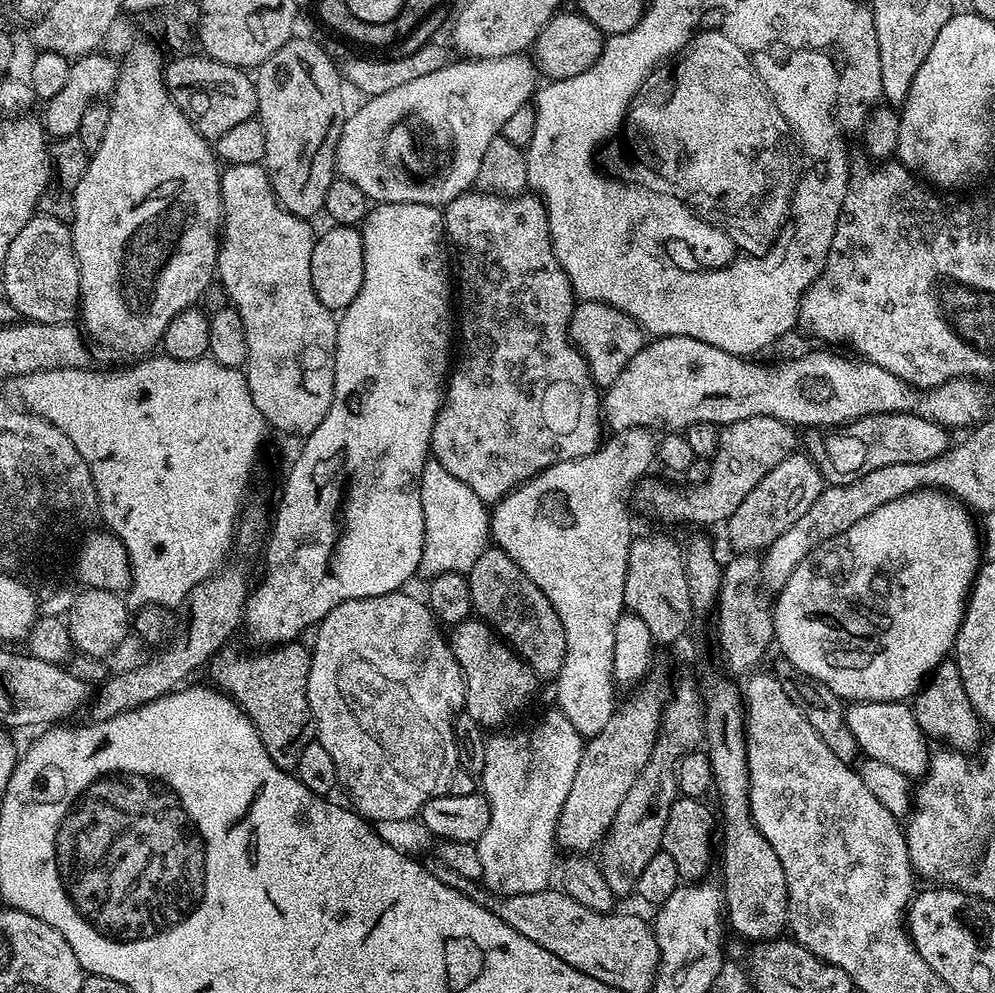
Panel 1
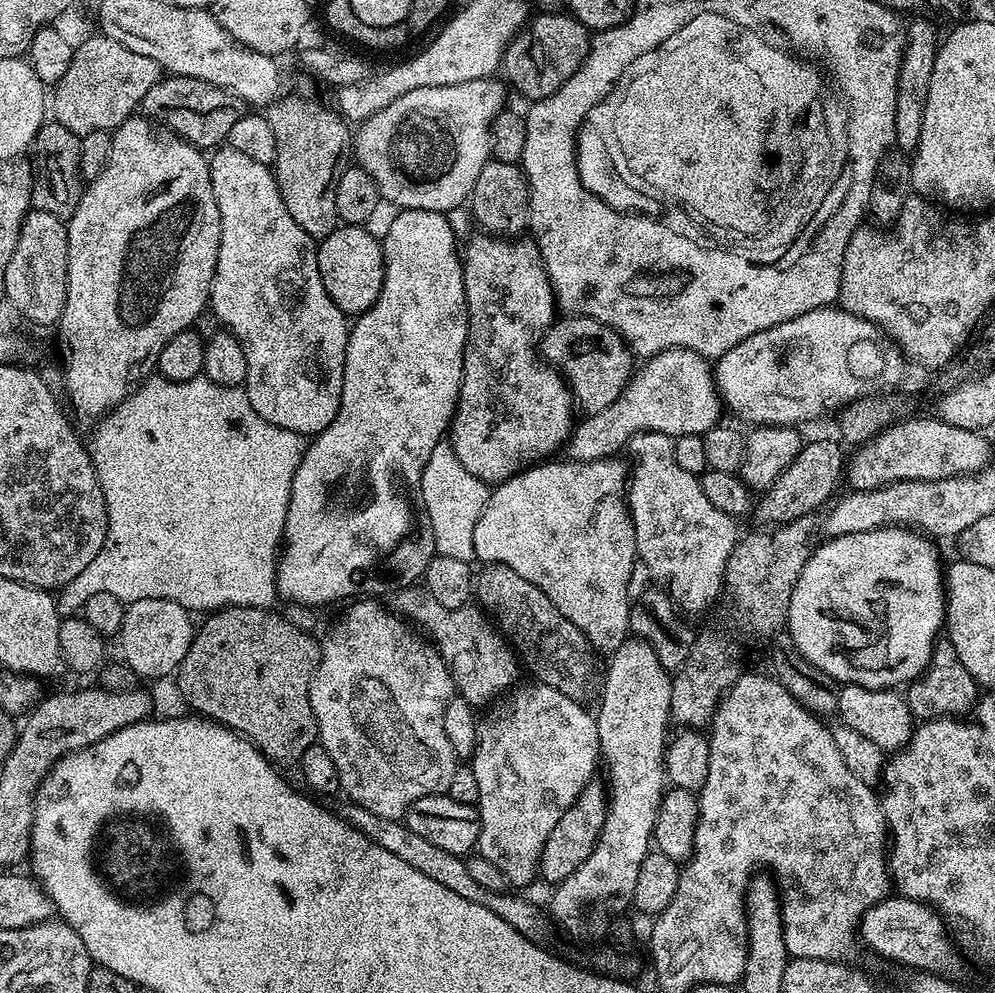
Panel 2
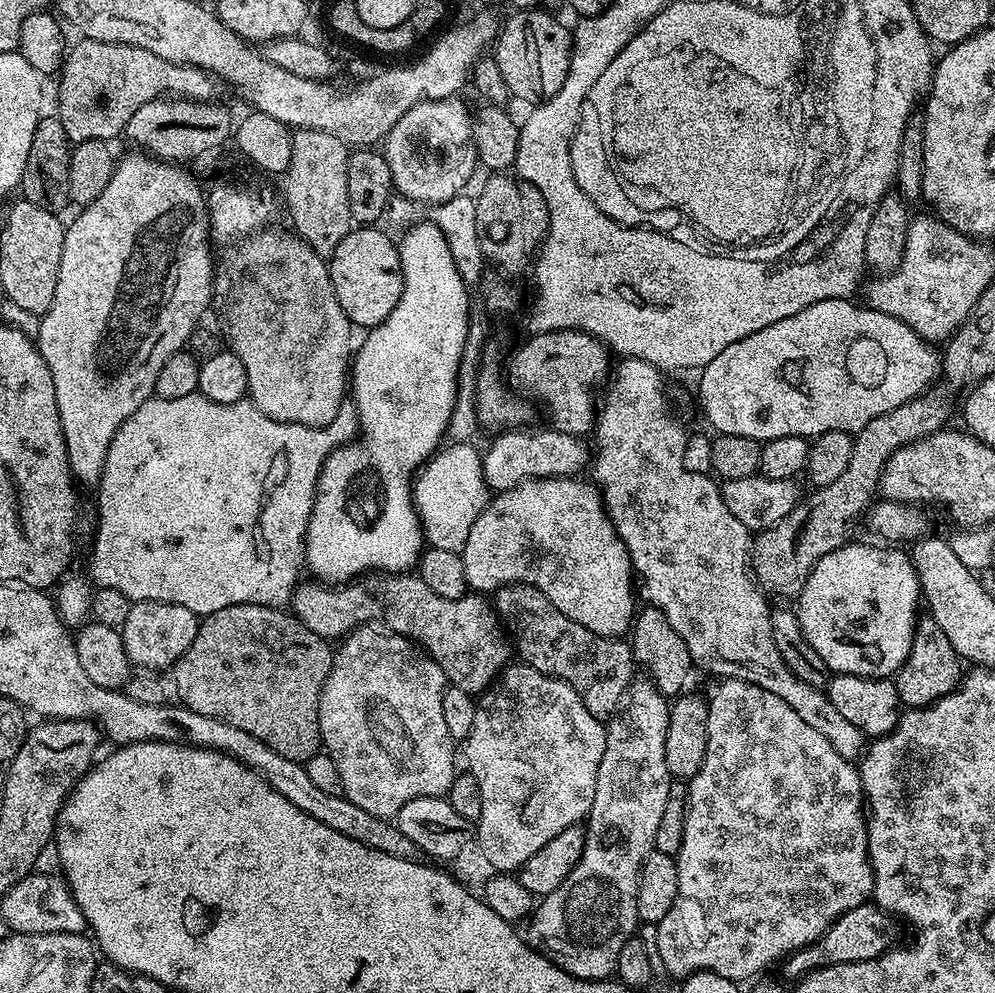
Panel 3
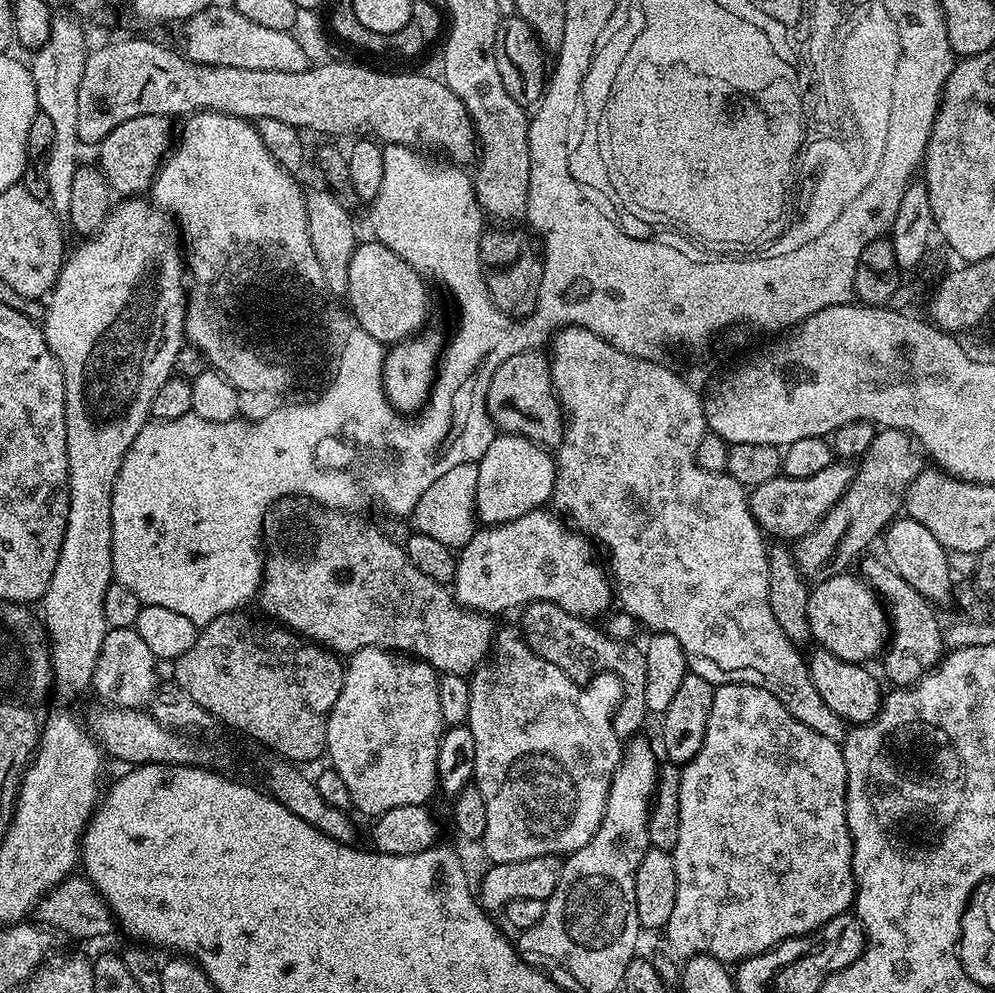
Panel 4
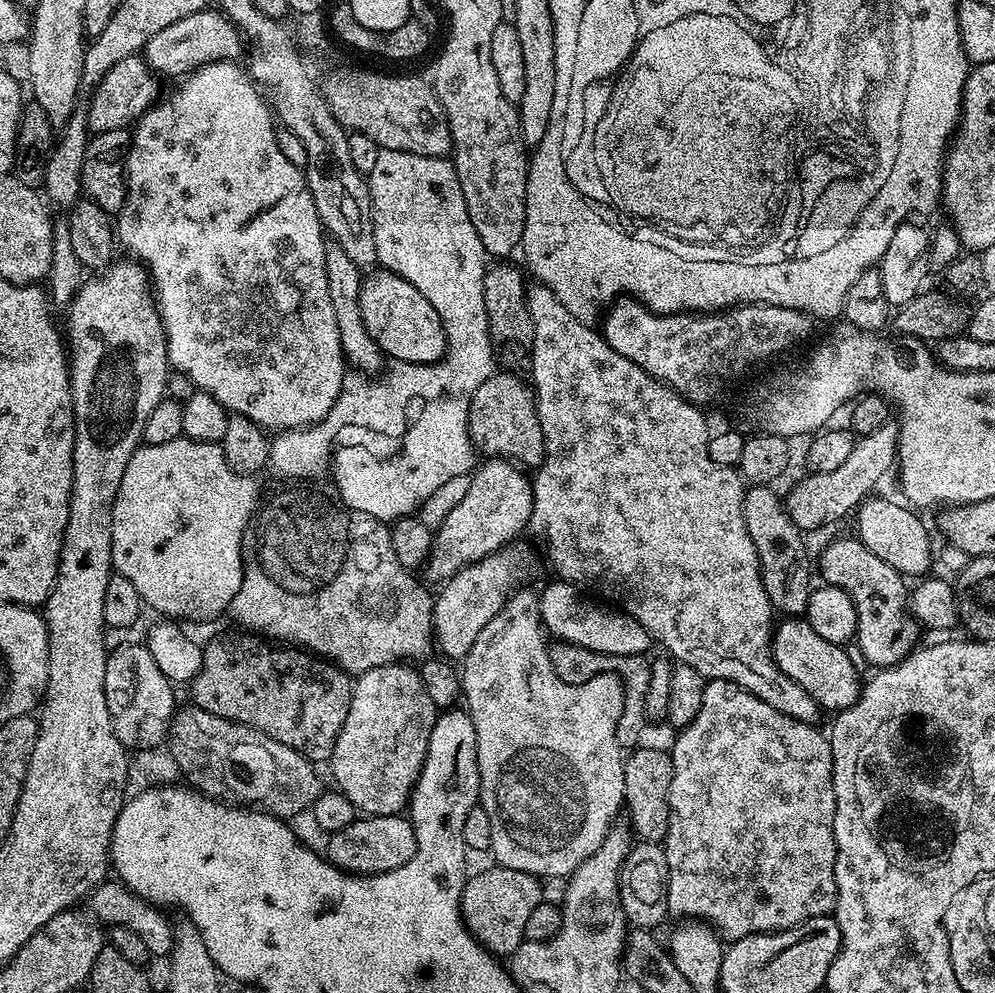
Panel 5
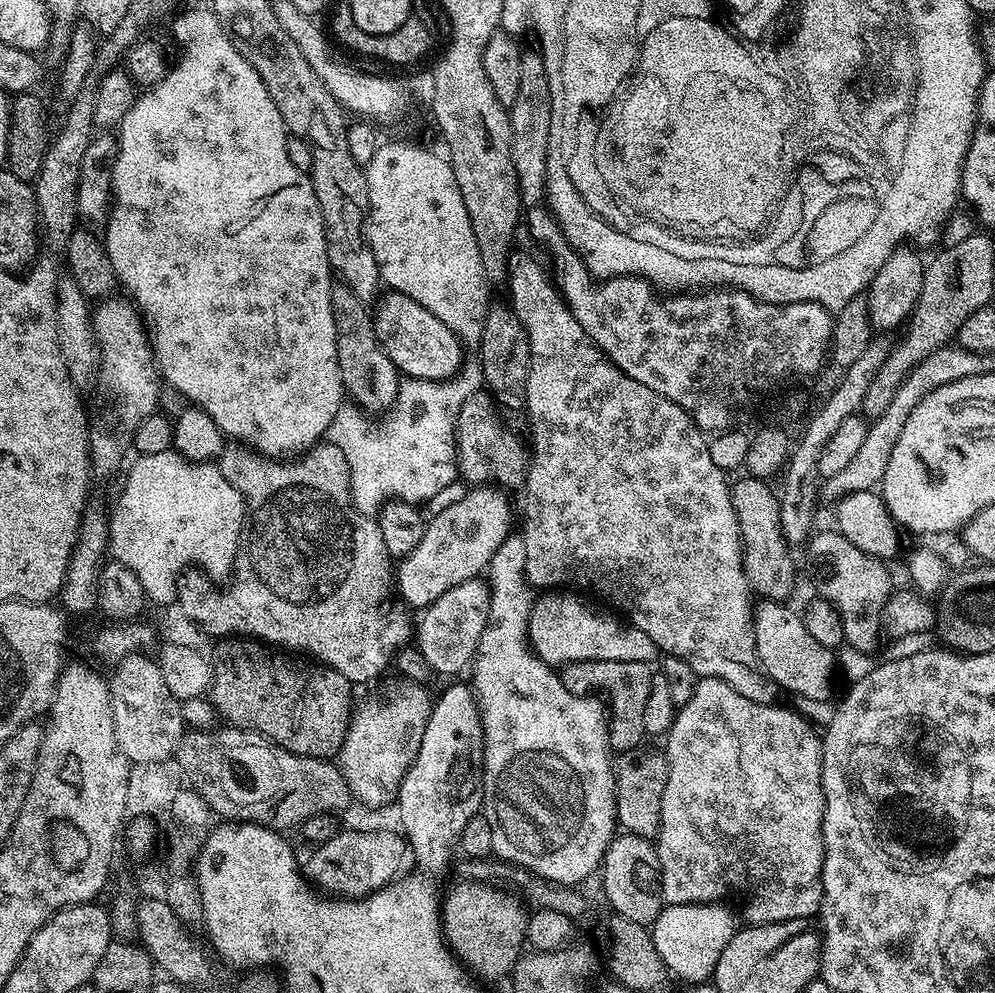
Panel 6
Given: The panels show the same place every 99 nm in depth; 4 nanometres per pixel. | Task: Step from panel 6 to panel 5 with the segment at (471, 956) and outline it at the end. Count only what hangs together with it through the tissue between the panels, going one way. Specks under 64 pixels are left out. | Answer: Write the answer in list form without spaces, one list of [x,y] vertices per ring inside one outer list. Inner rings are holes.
[[[499,866],[484,868],[467,877],[460,895],[460,917],[472,937],[497,958],[507,958],[524,941],[524,926],[534,906],[545,903],[544,888],[537,877],[522,870]]]

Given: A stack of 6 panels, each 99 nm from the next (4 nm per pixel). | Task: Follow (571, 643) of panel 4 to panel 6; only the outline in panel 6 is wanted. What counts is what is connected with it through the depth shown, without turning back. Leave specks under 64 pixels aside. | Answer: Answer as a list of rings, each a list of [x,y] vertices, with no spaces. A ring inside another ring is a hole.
[[[587,660],[563,665],[560,681],[566,686],[566,690],[570,690],[570,694],[602,698],[610,713],[607,717],[608,739],[611,747],[617,753],[621,753],[628,752],[631,748],[641,747],[645,743],[642,714],[646,711],[646,698],[650,698],[653,675],[653,665],[646,662]]]

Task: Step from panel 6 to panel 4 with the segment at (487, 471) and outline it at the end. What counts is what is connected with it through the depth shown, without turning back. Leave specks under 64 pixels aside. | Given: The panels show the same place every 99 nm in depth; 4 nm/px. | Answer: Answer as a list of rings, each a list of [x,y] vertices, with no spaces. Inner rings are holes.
[[[533,350],[514,354],[514,358],[506,358],[506,362],[502,362],[498,370],[494,370],[494,378],[490,378],[484,405],[488,408],[488,416],[493,425],[501,433],[524,436],[527,440],[552,450],[564,436],[566,417],[560,411],[556,393],[552,391],[552,366],[549,357],[542,353],[543,351]]]

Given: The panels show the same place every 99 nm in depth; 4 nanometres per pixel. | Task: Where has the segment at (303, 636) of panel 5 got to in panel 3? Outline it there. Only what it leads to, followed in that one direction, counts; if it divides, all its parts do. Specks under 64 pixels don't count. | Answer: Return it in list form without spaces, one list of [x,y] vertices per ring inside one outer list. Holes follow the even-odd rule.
[[[368,574],[355,582],[343,586],[329,586],[323,582],[301,583],[292,594],[291,611],[307,626],[314,630],[314,634],[323,636],[329,642],[339,641],[357,626],[379,626],[381,629],[396,633],[397,636],[407,636],[431,656],[434,662],[440,664],[444,671],[445,681],[458,690],[466,690],[473,694],[480,694],[495,681],[509,663],[510,640],[506,635],[500,617],[495,607],[488,604],[483,595],[469,594],[451,600],[438,598],[426,582],[418,574]]]

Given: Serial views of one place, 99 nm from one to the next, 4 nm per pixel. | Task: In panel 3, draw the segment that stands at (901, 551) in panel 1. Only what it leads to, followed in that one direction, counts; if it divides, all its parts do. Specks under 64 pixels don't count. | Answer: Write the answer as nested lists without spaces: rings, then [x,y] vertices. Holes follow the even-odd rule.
[[[855,542],[842,545],[819,560],[808,575],[806,586],[798,593],[800,608],[795,609],[795,614],[800,619],[802,634],[818,650],[829,673],[869,676],[875,680],[892,678],[910,654],[918,619],[916,607],[922,604],[920,578],[907,551],[899,552],[896,546],[880,547],[884,548]]]

